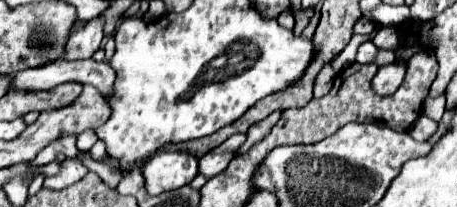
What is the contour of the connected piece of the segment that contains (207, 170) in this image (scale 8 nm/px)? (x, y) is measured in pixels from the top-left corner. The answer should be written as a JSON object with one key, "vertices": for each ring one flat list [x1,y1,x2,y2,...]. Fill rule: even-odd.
{"vertices":[[245,133,233,135,227,141,223,141,219,147,215,147,207,155,203,155,199,159,199,175,211,179,213,175,221,173,227,167,227,163,235,157,235,151,243,141,245,141]]}

